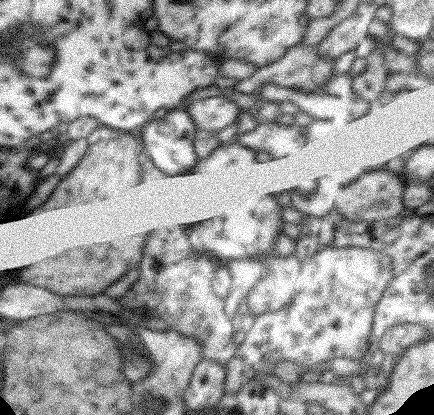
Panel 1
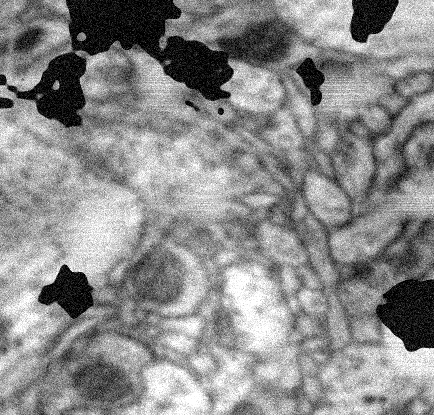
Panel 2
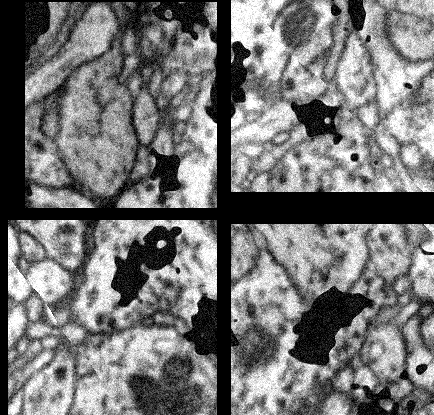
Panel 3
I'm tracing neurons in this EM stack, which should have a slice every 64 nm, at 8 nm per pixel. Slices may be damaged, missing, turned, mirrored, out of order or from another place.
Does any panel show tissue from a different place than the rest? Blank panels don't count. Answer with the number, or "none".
2

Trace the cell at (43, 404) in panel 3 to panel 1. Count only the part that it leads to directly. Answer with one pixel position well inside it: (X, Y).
(301, 67)

